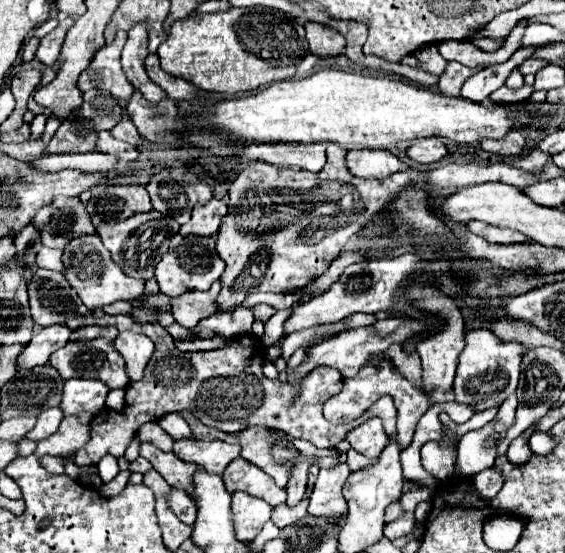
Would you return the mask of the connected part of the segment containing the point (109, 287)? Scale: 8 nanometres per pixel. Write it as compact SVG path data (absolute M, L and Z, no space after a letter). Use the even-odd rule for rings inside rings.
M87 234L87 236L73 238L63 250L63 266L65 266L63 274L67 282L79 294L81 302L89 310L95 310L99 306L105 306L117 300L133 300L143 294L143 280L129 278L121 272L121 268L111 260L111 252L103 246L99 234Z

